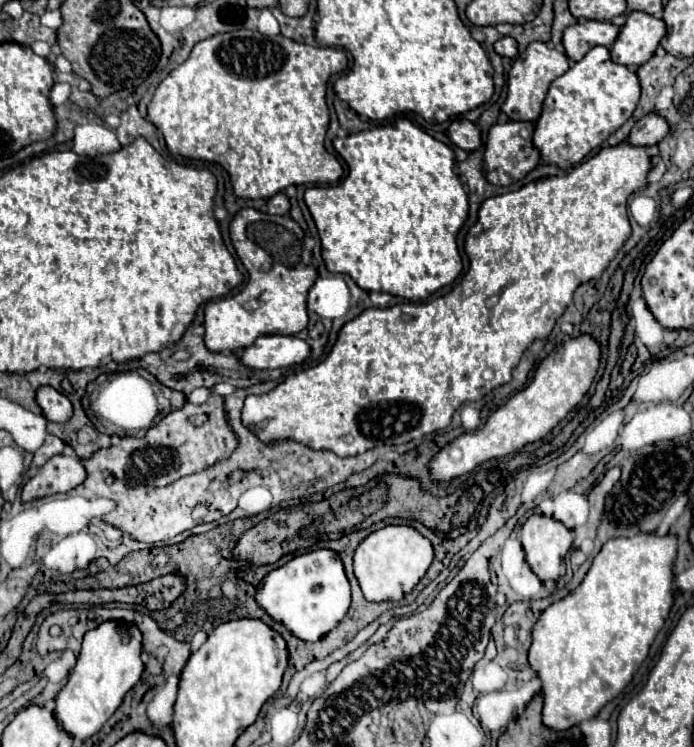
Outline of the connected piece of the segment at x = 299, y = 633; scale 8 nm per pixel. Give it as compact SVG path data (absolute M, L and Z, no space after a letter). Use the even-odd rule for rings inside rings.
M318 549L288 561L262 579L256 589L256 603L274 623L282 623L294 637L308 643L322 639L340 625L350 607L350 585L340 557L330 549Z

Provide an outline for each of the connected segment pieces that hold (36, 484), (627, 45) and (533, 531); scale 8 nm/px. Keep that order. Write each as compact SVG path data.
M56 455L48 459L40 471L24 485L22 501L34 501L44 495L68 493L86 479L86 469L80 457Z
M634 11L628 15L616 43L610 47L612 61L622 65L644 65L666 35L666 23L648 13Z
M530 515L522 525L520 543L530 569L540 581L558 581L566 573L566 553L572 547L572 531L546 515Z

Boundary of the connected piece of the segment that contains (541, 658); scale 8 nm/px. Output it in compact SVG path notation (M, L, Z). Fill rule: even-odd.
M640 533L640 535L634 535L634 537L616 537L616 539L610 539L602 551L594 557L594 563L590 567L590 571L586 573L584 581L580 583L580 587L576 587L576 591L572 595L568 595L566 599L550 605L544 615L540 617L540 623L536 623L536 631L532 633L534 641L532 641L532 647L530 647L530 665L532 669L540 675L542 679L542 693L544 693L544 725L556 729L556 731L564 731L572 725L580 725L582 721L594 717L608 701L612 701L632 679L634 679L634 673L638 671L638 667L644 663L644 659L648 657L648 651L650 651L650 645L656 637L656 633L664 627L664 621L674 605L674 589L672 589L672 581L674 581L674 563L676 563L676 555L678 555L678 537L672 535L672 533L666 533L666 535L656 535L656 533Z

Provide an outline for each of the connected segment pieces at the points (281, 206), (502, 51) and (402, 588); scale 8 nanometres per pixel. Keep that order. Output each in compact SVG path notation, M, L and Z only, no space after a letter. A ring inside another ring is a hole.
M284 193L280 195L274 195L270 201L268 201L268 213L270 215L286 215L290 211L290 201Z
M502 37L502 39L498 39L498 41L494 43L494 49L496 49L496 53L502 55L502 57L516 57L516 53L518 53L518 43L516 43L516 39L512 39L512 37Z
M390 525L368 535L354 553L354 575L364 597L372 603L400 601L410 593L428 571L434 559L432 545L416 529L404 525Z

